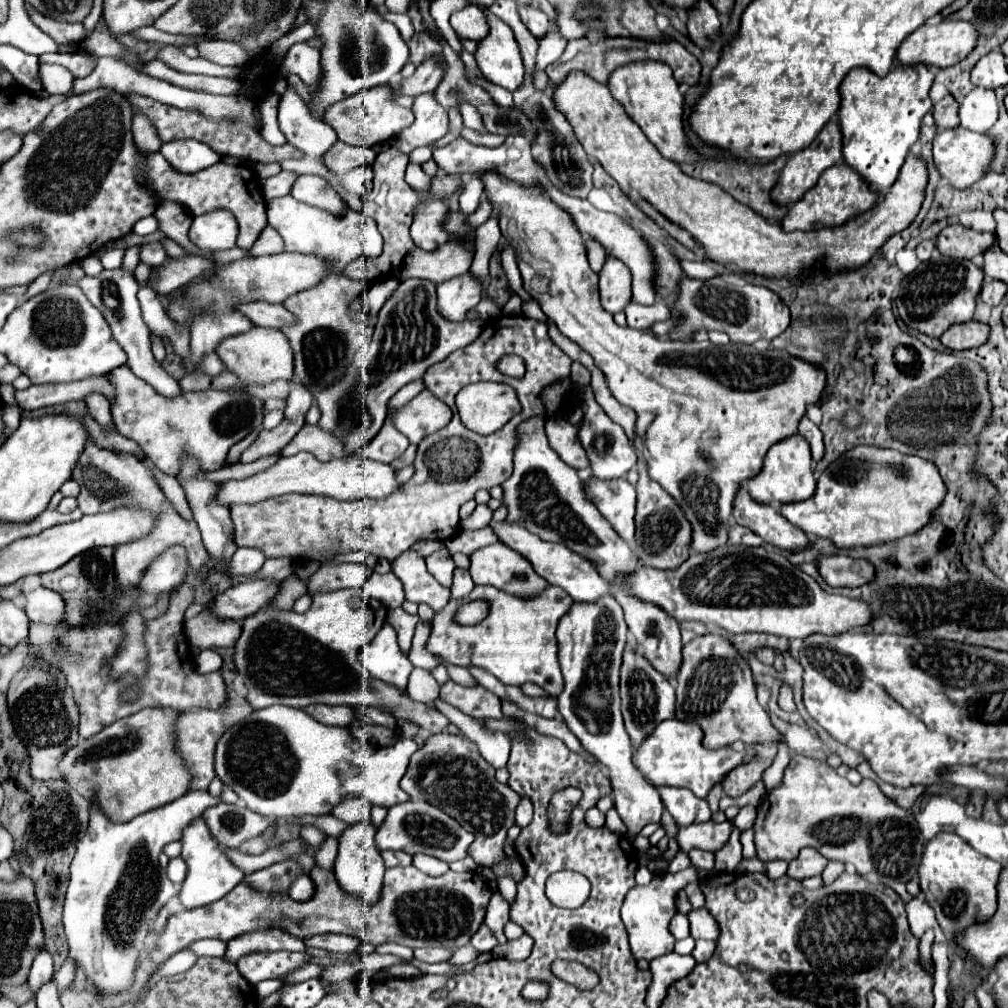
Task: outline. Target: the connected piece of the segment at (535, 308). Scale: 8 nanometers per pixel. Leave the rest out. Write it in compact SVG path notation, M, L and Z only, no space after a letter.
M530 297L528 301L522 303L522 315L524 315L524 317L530 317L530 319L536 319L536 321L548 321L546 313L540 309L540 303L538 303L534 297Z

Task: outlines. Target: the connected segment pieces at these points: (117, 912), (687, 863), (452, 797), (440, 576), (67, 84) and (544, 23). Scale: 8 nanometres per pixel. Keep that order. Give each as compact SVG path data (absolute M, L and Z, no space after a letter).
M190 791L180 799L152 809L148 813L138 815L128 823L112 823L98 807L90 809L90 825L86 835L80 839L76 847L76 855L70 865L70 883L64 901L64 929L70 945L70 957L74 963L80 963L86 971L90 983L94 983L102 993L118 993L128 989L134 983L134 969L140 959L140 951L144 949L144 939L148 935L148 923L158 915L160 907L178 895L178 887L166 877L164 871L148 871L160 869L158 855L164 845L170 841L178 841L182 829L200 817L204 809L216 805L220 799L212 797L208 791Z
M679 851L674 859L669 863L668 872L676 873L688 867L692 867L692 863L688 857L688 855L682 851Z
M430 735L420 751L410 759L408 771L400 781L400 787L414 799L424 799L452 819L462 823L476 835L468 855L480 865L494 869L504 855L504 841L508 829L514 825L514 811L520 803L520 795L508 785L494 779L494 769L478 755L478 747L462 735Z
M442 547L442 551L436 551L434 555L428 555L426 557L426 565L428 565L428 571L444 585L444 587L450 587L452 583L452 571L454 571L454 561L448 553L446 547Z
M42 65L40 77L48 93L68 93L74 83L72 73L60 65Z
M518 7L518 13L520 13L520 19L522 19L522 23L528 27L528 31L534 35L534 37L542 37L546 31L548 31L548 27L550 27L550 23L548 23L548 17L546 17L546 13L542 13L538 7Z

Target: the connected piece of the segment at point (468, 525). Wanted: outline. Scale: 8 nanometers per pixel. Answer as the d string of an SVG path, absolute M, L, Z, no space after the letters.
M487 504L477 505L471 516L461 522L461 527L469 531L484 528L489 524L492 516L493 512Z

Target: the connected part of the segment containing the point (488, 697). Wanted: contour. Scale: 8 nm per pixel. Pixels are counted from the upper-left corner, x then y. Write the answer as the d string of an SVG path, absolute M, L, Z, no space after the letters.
M448 681L446 685L440 687L440 697L444 701L448 701L450 705L458 707L462 713L472 715L476 719L482 719L482 717L500 719L502 717L500 699L492 691L486 691L480 685L478 687L462 687L462 685L456 685L454 681Z

